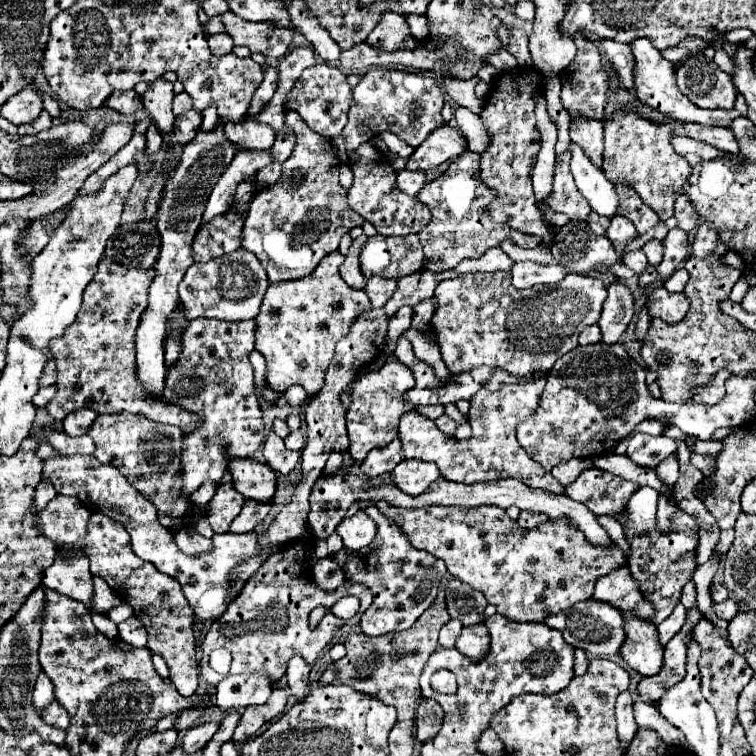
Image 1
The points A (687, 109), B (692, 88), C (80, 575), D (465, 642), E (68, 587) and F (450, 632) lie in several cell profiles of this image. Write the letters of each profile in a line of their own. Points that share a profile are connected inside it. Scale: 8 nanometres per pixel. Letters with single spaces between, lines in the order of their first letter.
A
B
C E
D
F

